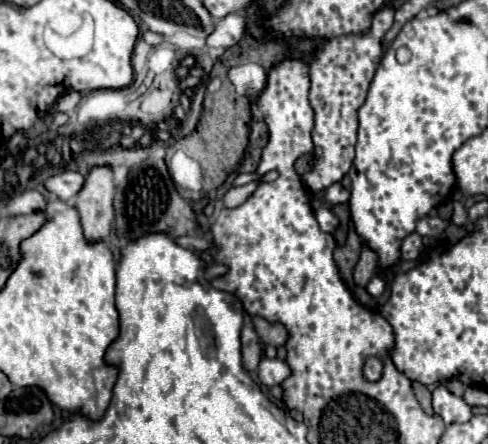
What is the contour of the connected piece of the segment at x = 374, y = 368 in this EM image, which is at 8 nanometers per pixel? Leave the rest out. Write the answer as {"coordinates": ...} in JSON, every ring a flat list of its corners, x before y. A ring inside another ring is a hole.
{"coordinates":[[368,358,364,364,364,378,368,382,376,382,380,374,382,374,382,362,378,358]]}

